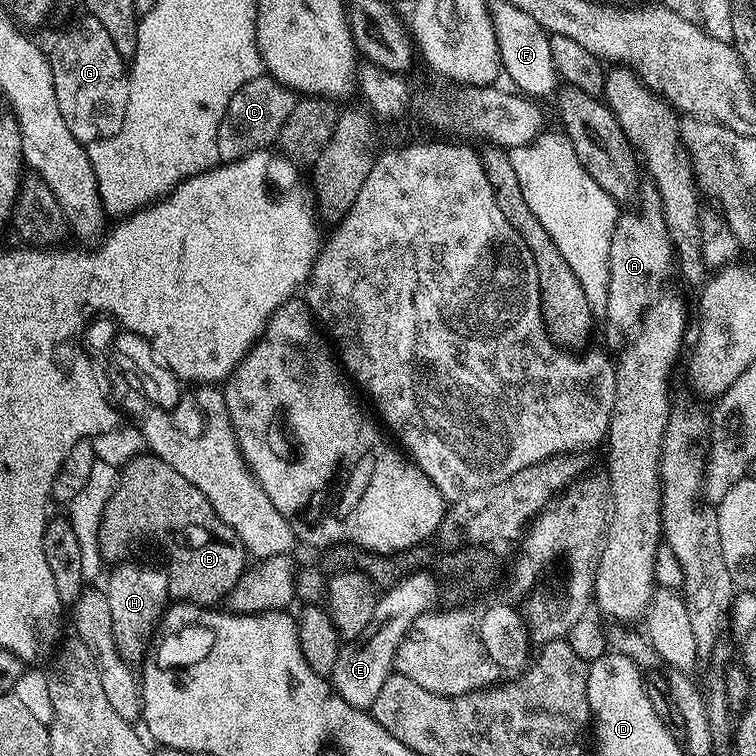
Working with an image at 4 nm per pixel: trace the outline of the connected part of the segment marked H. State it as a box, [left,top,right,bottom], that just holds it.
[106,562,170,666]

